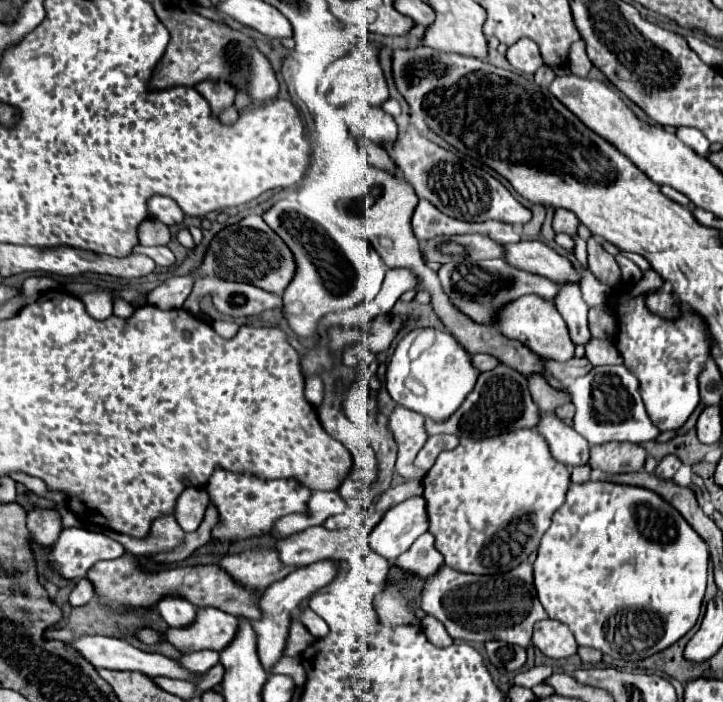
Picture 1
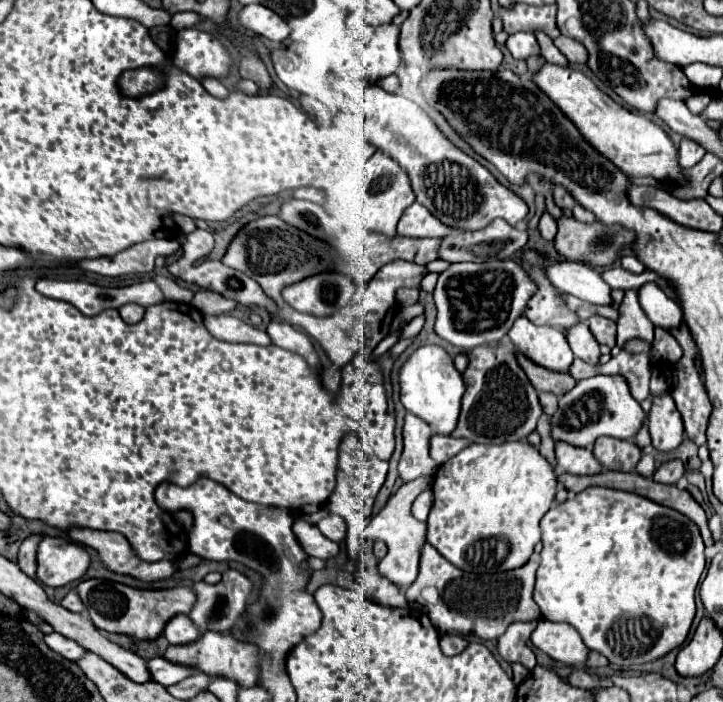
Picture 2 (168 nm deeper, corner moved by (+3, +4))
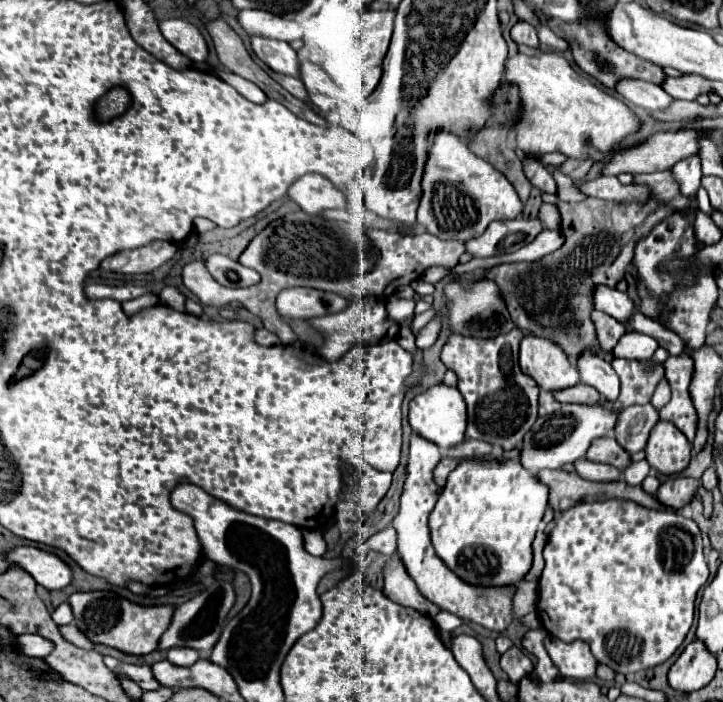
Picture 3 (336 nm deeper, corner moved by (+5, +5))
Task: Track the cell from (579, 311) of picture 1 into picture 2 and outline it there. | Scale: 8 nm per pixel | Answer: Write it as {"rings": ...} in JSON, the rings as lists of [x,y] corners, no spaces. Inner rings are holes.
{"rings":[[[579,323],[579,325],[571,327],[567,331],[567,341],[569,341],[569,347],[571,347],[575,357],[579,357],[583,361],[589,361],[593,365],[599,365],[599,357],[601,357],[599,343],[595,341],[595,337],[591,335],[591,331],[585,323]]]}

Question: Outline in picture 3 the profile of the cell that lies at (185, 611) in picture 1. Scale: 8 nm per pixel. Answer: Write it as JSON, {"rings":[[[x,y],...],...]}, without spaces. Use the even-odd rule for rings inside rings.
{"rings":[[[171,648],[167,652],[167,660],[171,664],[177,664],[177,666],[189,666],[195,660],[199,660],[199,656],[201,654],[197,650],[193,650],[193,648]]]}

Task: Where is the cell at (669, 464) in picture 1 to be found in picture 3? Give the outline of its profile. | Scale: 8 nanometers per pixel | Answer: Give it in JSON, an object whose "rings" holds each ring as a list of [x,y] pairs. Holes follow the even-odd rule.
{"rings":[[[667,478],[659,490],[657,490],[657,500],[661,500],[661,504],[671,506],[675,510],[683,508],[685,502],[689,502],[695,494],[695,490],[699,488],[699,480],[695,478]]]}

